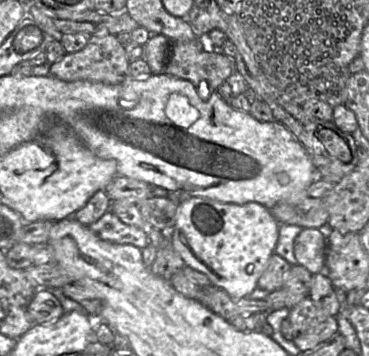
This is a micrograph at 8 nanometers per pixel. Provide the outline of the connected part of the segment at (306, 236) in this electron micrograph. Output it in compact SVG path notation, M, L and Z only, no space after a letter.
M303 228L294 242L297 264L311 274L324 272L327 250L327 233L323 229Z

